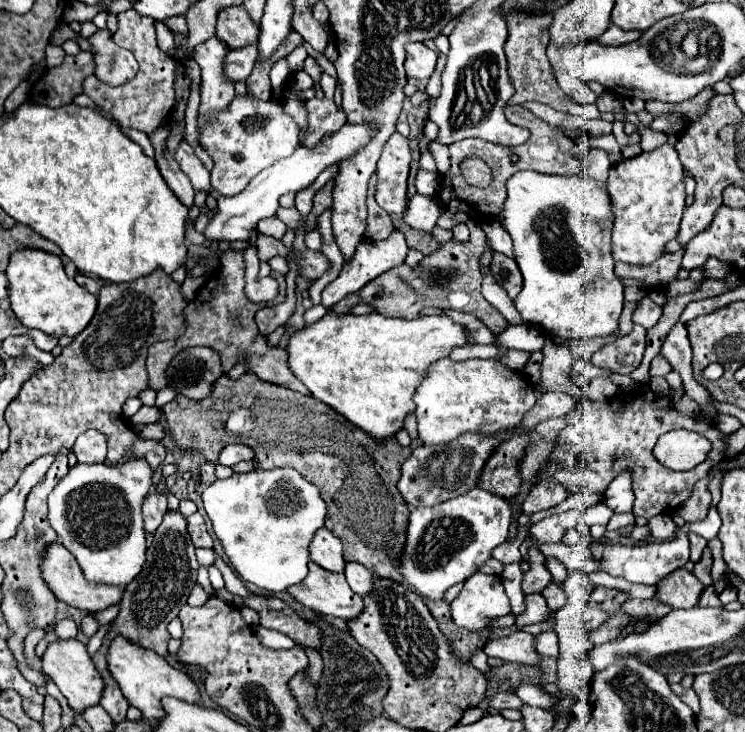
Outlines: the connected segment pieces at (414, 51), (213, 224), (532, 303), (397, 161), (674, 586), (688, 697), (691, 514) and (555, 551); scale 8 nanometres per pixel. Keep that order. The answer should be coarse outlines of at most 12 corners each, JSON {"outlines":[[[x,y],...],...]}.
{"outlines":[[[407,44],[409,78],[429,78],[437,54],[425,44]],[[345,124],[315,150],[297,148],[239,196],[217,202],[207,242],[249,244],[279,196],[307,188],[353,156],[369,126]],[[517,172],[511,234],[527,324],[563,340],[619,332],[605,182]],[[393,132],[377,162],[377,204],[407,208],[409,138]],[[677,568],[657,586],[657,600],[673,608],[697,606],[703,584]],[[671,684],[675,692],[695,714],[699,714],[699,698],[693,688]],[[709,478],[695,484],[691,496],[677,508],[685,522],[707,516]],[[549,544],[539,548],[567,568],[599,570],[587,546]]]}

